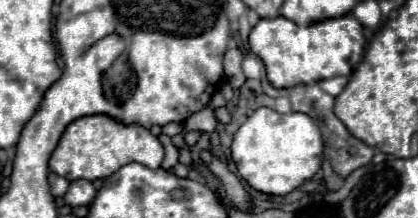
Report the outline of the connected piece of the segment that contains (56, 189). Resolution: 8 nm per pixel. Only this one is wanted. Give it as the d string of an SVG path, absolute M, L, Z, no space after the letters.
M49 173L49 185L51 185L51 193L55 197L63 197L65 191L69 189L69 181L59 177L59 175L55 175L55 173Z

